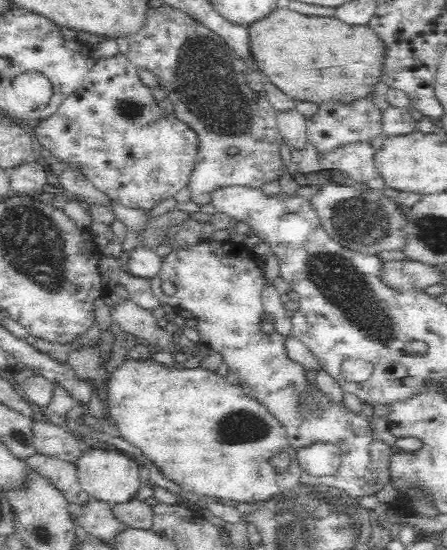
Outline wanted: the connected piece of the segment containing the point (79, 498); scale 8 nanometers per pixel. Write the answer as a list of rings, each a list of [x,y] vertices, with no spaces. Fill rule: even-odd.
[[[36,453],[25,459],[28,467],[48,478],[60,489],[68,503],[83,504],[89,500],[88,492],[80,486],[75,464]]]

